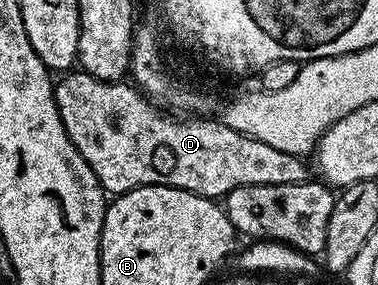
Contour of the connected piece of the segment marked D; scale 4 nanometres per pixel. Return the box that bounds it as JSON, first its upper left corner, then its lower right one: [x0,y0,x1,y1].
[55,69,308,199]

